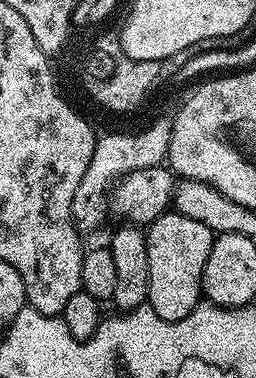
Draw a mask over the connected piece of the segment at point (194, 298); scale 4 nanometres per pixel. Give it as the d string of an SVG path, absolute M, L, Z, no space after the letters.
M176 212L160 214L154 222L148 223L145 239L151 280L147 305L163 320L183 320L202 301L201 277L207 256L211 256L214 237L207 224L199 224L199 220Z

